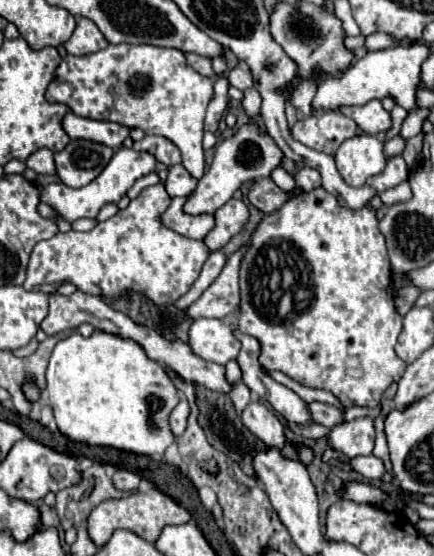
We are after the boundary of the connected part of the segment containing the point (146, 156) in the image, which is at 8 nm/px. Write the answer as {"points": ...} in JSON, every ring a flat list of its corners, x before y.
{"points":[[119,148,111,162,105,166,105,170,93,180,89,182,87,186,75,190,75,188,69,188,61,182,57,184,49,184,47,188,41,190,41,202,49,204,63,220,67,222,75,222,79,218,97,218,99,210,105,206,105,204,117,204,121,200,123,194,127,194,127,190,133,186,133,182,145,174,149,174,151,170,155,170,155,156,151,156,149,152,135,152,133,148]]}

